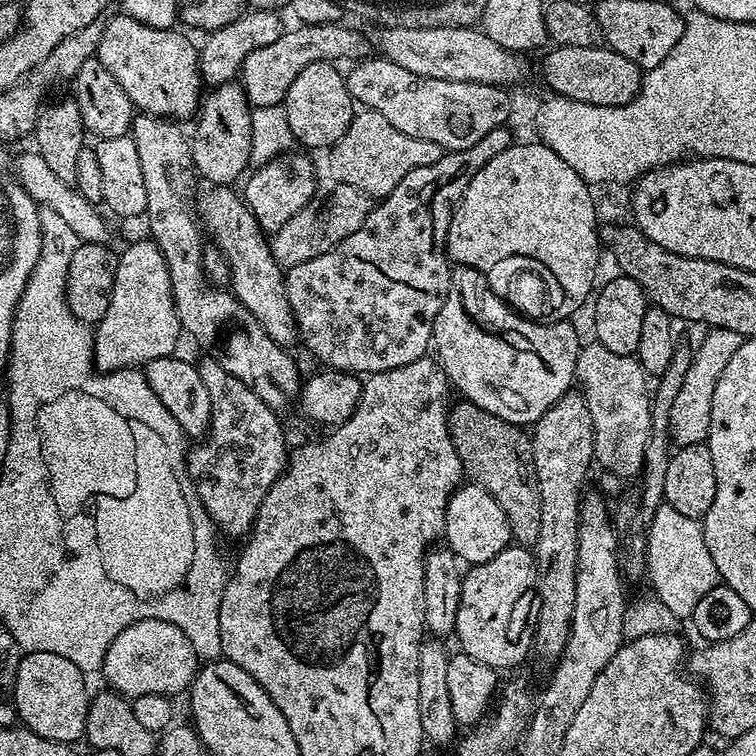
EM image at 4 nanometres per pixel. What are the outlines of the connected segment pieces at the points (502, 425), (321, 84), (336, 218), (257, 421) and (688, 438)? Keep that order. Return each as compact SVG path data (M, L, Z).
M463 398L457 401L448 410L448 429L465 473L475 483L482 485L496 499L498 506L502 506L502 512L510 522L513 541L520 546L535 545L542 526L542 494L538 490L538 470L534 470L531 435L521 425L506 422L490 414L490 410L482 410L482 406L474 402Z
M323 60L322 62L314 62L310 66L306 66L306 70L302 70L302 74L298 74L298 78L294 78L290 90L284 99L284 109L286 110L286 118L290 121L290 130L292 131L293 141L297 145L308 148L321 148L327 150L338 142L338 138L342 138L342 134L346 134L346 130L350 126L354 115L354 101L352 95L348 92L348 82L343 71L339 72L335 63Z
M335 183L333 189L326 211L316 212L316 206L312 204L303 207L286 222L285 226L271 235L272 253L281 268L285 270L293 268L320 253L328 252L350 234L354 234L376 208L375 197L362 193L356 186Z
M211 358L199 361L200 377L210 390L212 421L208 435L191 445L186 456L188 474L197 496L208 511L213 524L228 536L247 537L260 512L262 502L284 473L288 464L290 444L284 441L281 417L273 412L246 382L238 382L234 374L222 370Z
M712 328L704 336L704 341L696 348L684 377L680 380L680 389L668 408L668 432L672 435L676 448L694 446L707 441L710 434L710 409L714 402L714 389L718 386L718 378L722 378L722 370L726 370L726 362L734 358L734 350L738 350L741 336L734 330Z

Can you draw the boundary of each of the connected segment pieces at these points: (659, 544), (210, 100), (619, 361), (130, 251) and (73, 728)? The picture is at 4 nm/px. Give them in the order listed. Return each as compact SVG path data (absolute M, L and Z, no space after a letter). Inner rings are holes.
M662 503L656 513L647 521L648 524L648 580L652 583L651 591L661 600L670 613L677 618L691 617L694 606L721 583L718 574L718 566L714 566L714 558L710 558L710 550L706 550L706 538L704 537L704 525L694 518L686 518L674 506Z
M238 82L215 85L209 92L212 93L203 97L195 117L196 129L190 132L192 168L198 173L199 179L201 176L209 180L209 185L232 186L236 179L239 181L249 171L252 164L250 122L253 106L244 93L244 87Z
M598 342L585 343L576 359L579 391L590 406L594 422L595 463L616 476L639 477L644 470L644 457L649 455L648 439L652 436L652 400L648 397L650 377L636 356L614 354Z
M150 238L136 240L116 257L114 290L106 314L94 325L96 337L90 347L90 360L97 372L139 369L152 360L171 356L182 337L180 319L170 286L170 270L162 250Z
M24 652L18 662L18 678L14 686L16 715L19 723L50 742L75 745L85 739L86 714L90 691L86 674L59 654Z

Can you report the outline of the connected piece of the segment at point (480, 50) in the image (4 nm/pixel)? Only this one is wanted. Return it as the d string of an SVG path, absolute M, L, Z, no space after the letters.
M479 27L455 28L385 28L380 31L380 52L383 59L403 66L422 78L442 78L446 82L482 82L486 86L507 89L508 84L520 84L528 76L527 55L511 52Z

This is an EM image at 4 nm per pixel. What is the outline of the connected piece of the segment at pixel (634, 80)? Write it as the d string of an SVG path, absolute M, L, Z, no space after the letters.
M552 46L544 54L544 80L548 83L547 91L549 93L565 96L574 102L586 102L590 106L622 106L640 92L642 69L634 62L630 62L630 58L622 58L622 54L618 54L613 48L607 46L599 48L594 46Z

